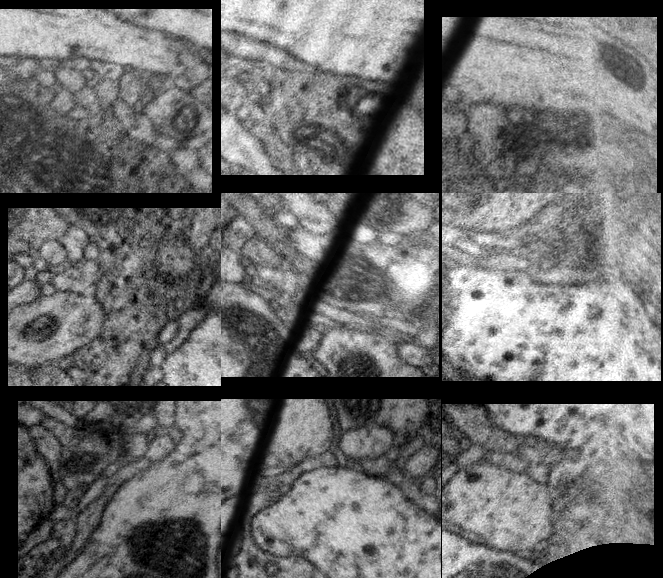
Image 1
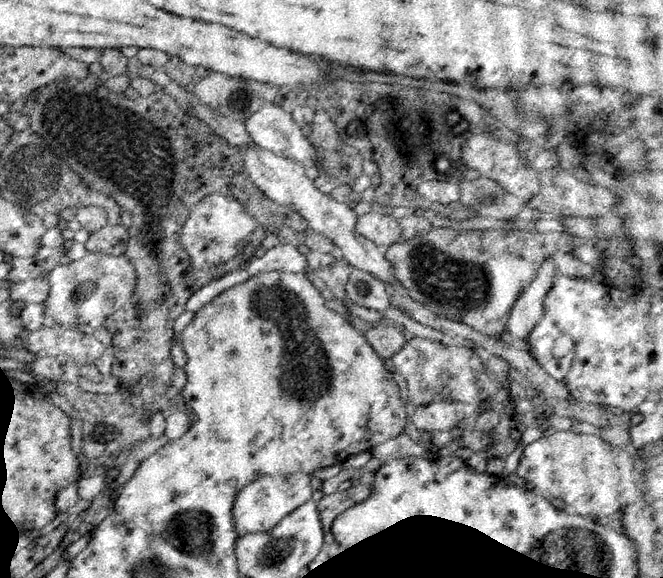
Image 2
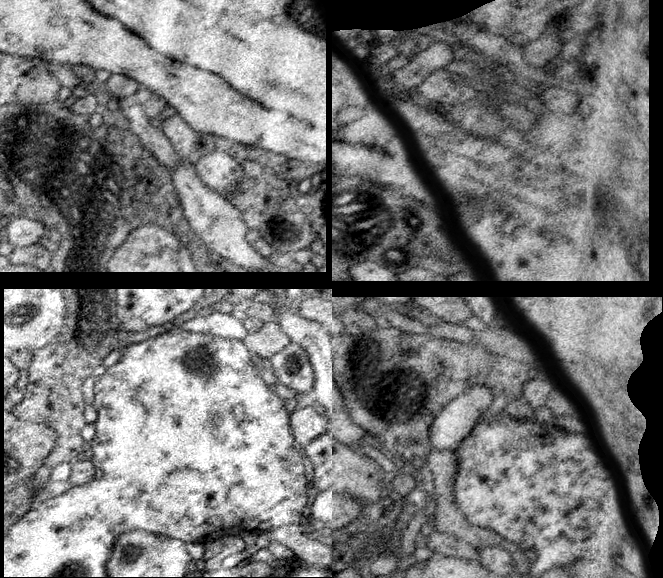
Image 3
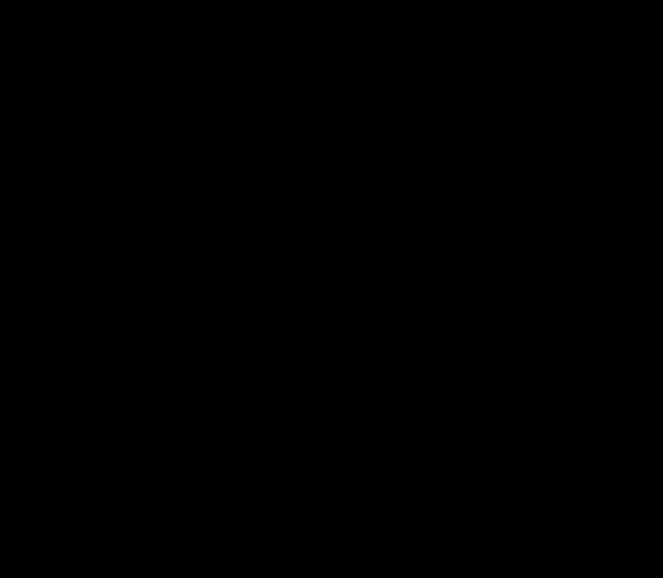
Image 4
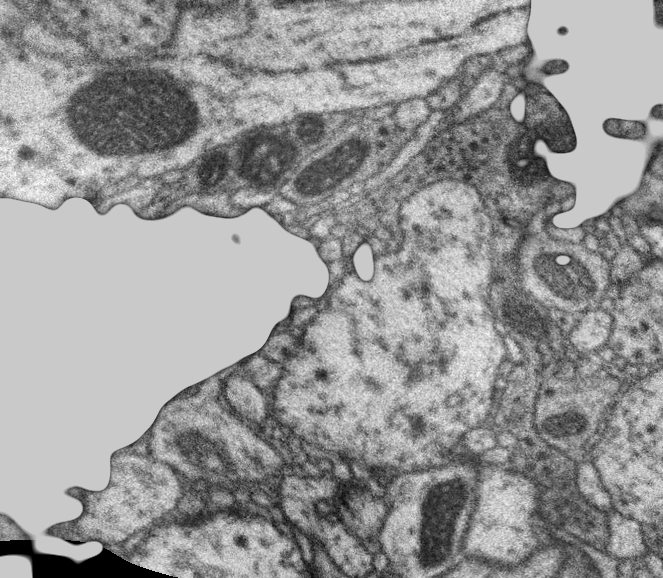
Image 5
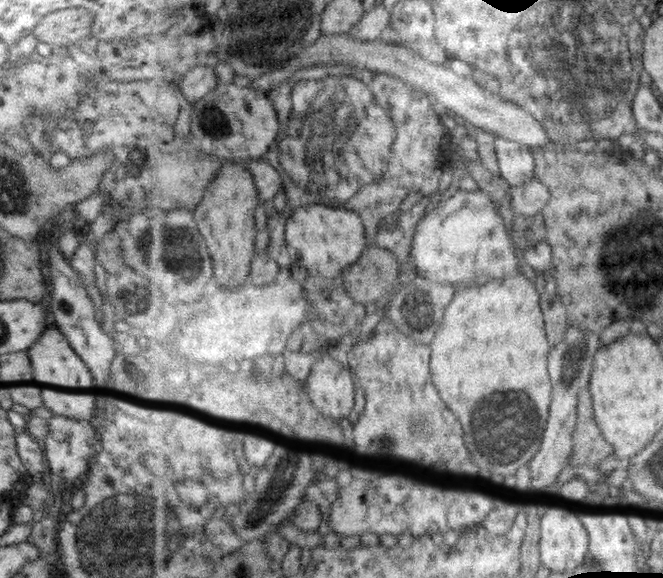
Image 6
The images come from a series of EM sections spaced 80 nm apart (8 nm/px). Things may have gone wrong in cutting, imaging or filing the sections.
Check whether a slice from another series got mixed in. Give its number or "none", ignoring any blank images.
6

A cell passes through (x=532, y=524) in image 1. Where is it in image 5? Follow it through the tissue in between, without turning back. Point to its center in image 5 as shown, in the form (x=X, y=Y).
(x=127, y=493)

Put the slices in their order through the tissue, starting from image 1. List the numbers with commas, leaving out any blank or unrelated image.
1, 2, 3, 5

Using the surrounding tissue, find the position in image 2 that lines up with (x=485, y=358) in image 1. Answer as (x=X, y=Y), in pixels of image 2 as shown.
(x=565, y=360)

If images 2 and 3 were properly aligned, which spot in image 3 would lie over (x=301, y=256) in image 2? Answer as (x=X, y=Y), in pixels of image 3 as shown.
(x=240, y=324)

